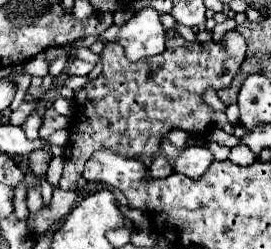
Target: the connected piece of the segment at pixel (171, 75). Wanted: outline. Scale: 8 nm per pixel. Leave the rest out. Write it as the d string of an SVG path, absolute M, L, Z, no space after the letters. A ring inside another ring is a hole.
M238 32L226 34L224 42L226 42L226 48L220 48L220 44L212 42L212 40L200 44L200 42L186 42L182 36L170 36L166 40L168 48L160 56L138 60L138 62L128 62L122 46L116 42L108 42L100 54L102 74L84 86L88 90L86 102L80 108L78 122L76 122L76 118L72 120L70 146L66 146L66 152L72 154L68 158L72 158L72 160L64 162L64 174L60 180L60 188L70 190L78 184L78 180L82 178L82 174L78 174L78 172L82 172L88 156L96 150L106 148L106 150L114 150L116 154L120 154L124 158L138 158L138 160L146 162L146 160L152 160L158 156L162 136L166 136L174 128L186 130L192 136L206 136L214 128L214 122L212 122L214 110L202 100L202 94L208 86L214 86L216 92L226 88L234 80L234 76L244 60L244 54L246 54L246 42Z

